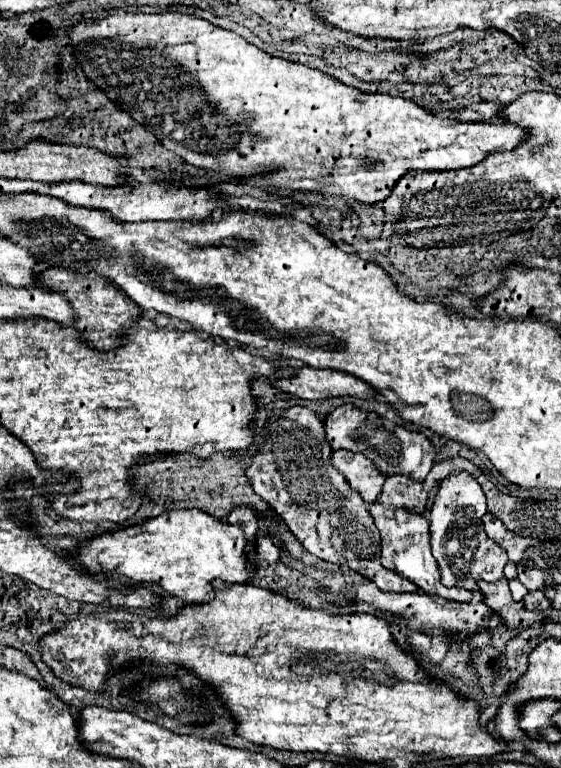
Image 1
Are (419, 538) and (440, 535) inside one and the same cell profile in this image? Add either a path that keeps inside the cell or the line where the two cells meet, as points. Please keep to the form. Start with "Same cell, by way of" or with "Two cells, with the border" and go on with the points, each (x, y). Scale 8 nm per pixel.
Two cells, with the border (426, 514), (430, 521), (432, 553), (440, 570), (441, 582), (445, 586), (458, 586), (472, 590), (474, 593)

